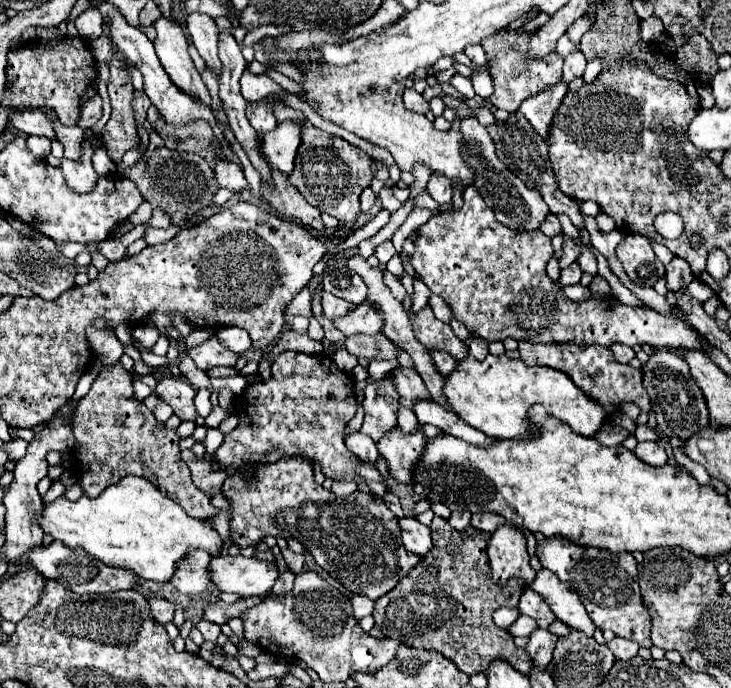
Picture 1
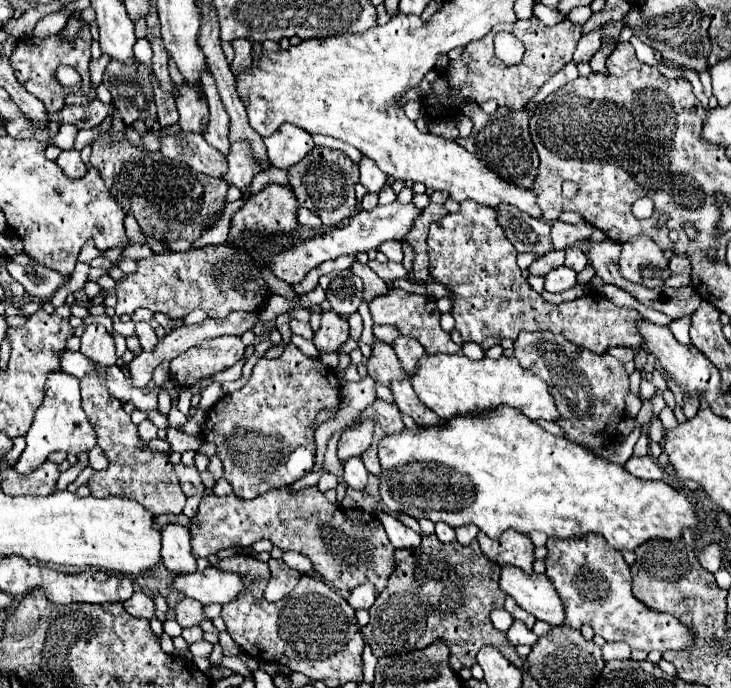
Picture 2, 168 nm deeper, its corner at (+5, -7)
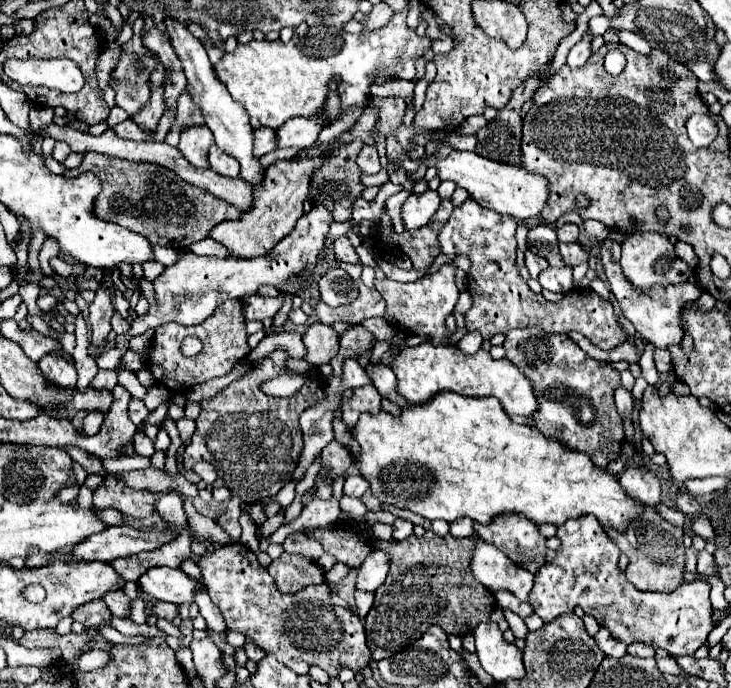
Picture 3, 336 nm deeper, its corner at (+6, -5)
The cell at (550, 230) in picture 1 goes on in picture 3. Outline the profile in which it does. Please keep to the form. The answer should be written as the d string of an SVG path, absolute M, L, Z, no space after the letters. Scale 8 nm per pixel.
M565 224L557 228L557 236L561 242L577 242L579 240L579 226L577 224Z

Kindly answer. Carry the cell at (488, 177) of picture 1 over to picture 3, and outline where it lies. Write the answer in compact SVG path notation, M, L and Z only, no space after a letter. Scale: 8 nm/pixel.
M539 224L539 226L533 226L529 228L529 234L527 234L527 248L537 254L537 256L543 256L551 266L563 266L563 260L561 260L561 254L557 250L557 234L551 226L547 224Z

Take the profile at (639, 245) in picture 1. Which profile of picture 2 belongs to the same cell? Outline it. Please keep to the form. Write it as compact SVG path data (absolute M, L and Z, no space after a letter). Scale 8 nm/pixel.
M636 236L622 244L620 272L626 280L646 288L654 288L670 278L668 258L648 236Z

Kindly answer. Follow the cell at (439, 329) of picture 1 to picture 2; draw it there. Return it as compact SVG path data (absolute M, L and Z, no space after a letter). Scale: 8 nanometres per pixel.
M390 288L386 294L372 300L372 320L374 324L396 326L402 336L418 340L424 346L426 354L462 354L462 348L454 344L450 334L440 328L440 310L436 306L436 298L432 296L420 296L402 288Z

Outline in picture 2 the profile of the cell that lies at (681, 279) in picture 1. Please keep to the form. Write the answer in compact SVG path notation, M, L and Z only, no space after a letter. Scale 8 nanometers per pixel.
M674 254L670 260L670 272L672 274L682 274L690 270L690 258L686 254Z

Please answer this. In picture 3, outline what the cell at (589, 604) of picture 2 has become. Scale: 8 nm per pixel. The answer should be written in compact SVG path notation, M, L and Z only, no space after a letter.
M581 516L575 520L565 522L557 528L557 538L561 540L561 548L557 550L557 556L551 564L541 566L541 570L535 574L535 586L529 594L529 604L533 606L535 614L543 618L543 622L553 622L561 614L573 612L577 606L583 608L585 614L593 616L601 628L607 628L613 638L625 644L641 642L649 644L653 648L663 648L671 656L689 656L699 646L705 644L709 632L713 626L713 606L709 602L709 590L711 586L701 580L683 582L675 592L671 594L645 594L637 590L623 570L619 568L619 554L621 550L615 546L615 542L607 536L607 532L599 526L597 518L593 516Z

